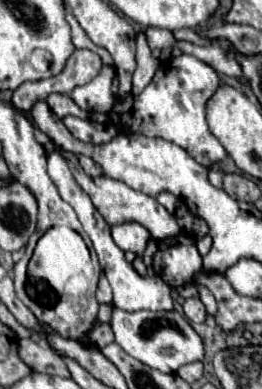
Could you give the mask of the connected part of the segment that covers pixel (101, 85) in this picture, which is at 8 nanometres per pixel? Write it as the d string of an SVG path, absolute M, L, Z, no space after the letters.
M102 65L100 73L88 85L76 87L70 97L84 111L110 113L110 109L114 105L112 81L114 81L114 69L110 65Z

